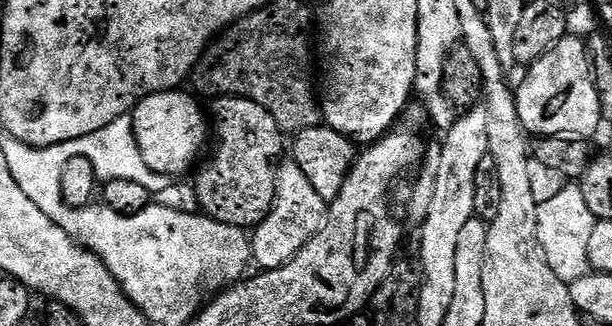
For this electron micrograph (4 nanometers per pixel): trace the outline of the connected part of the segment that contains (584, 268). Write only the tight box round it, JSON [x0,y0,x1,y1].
[538,186,596,285]

